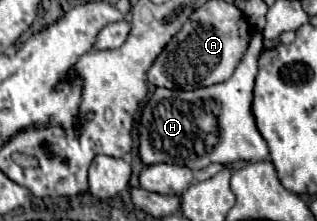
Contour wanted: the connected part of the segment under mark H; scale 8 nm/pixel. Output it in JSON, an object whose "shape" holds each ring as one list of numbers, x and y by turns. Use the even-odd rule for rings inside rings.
{"shape":[[255,32,249,48,227,82,201,88,201,92,179,92,157,88,147,102,139,122,139,156,143,164,185,164,203,170,211,162,233,164,237,160,267,160,269,148,259,134,251,114,251,90,257,74,257,58,263,50,263,36]]}

